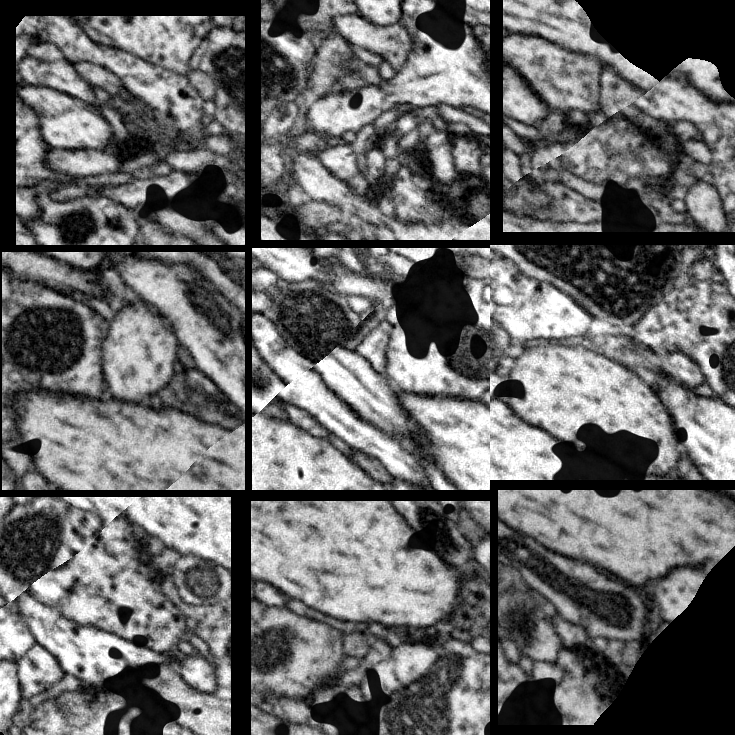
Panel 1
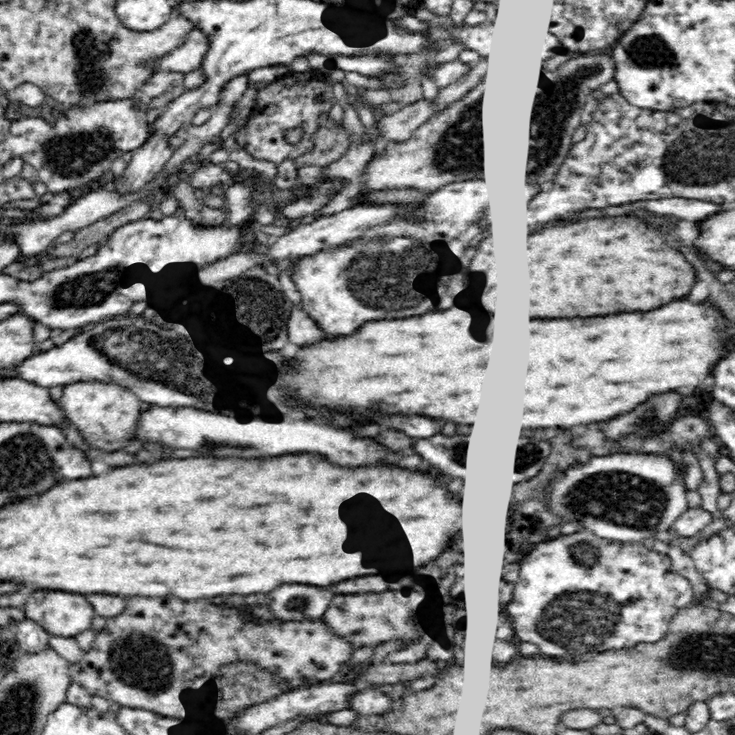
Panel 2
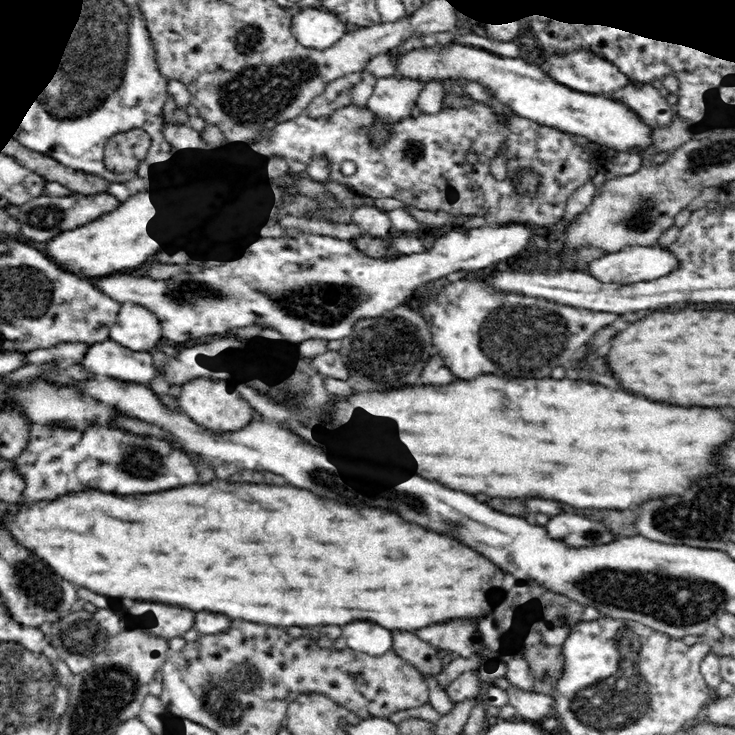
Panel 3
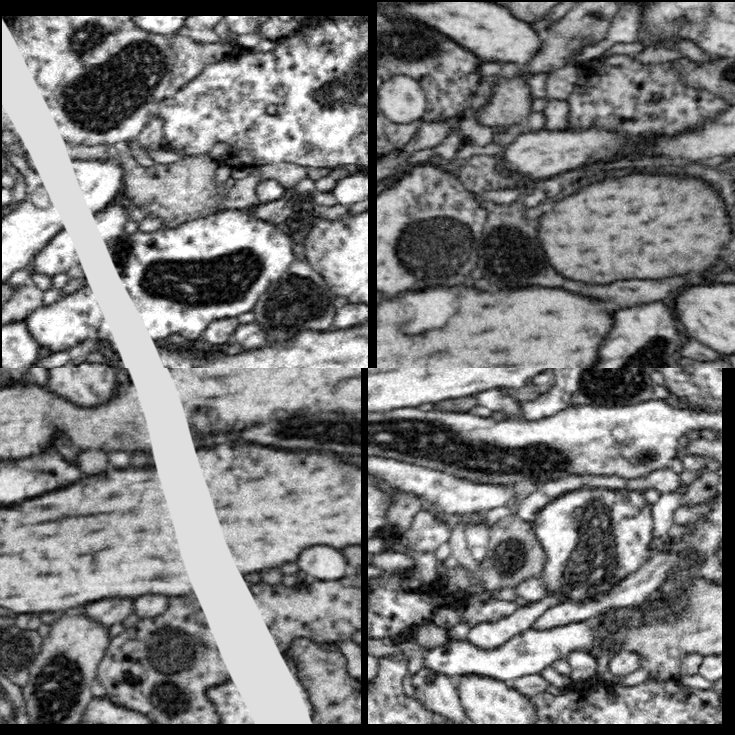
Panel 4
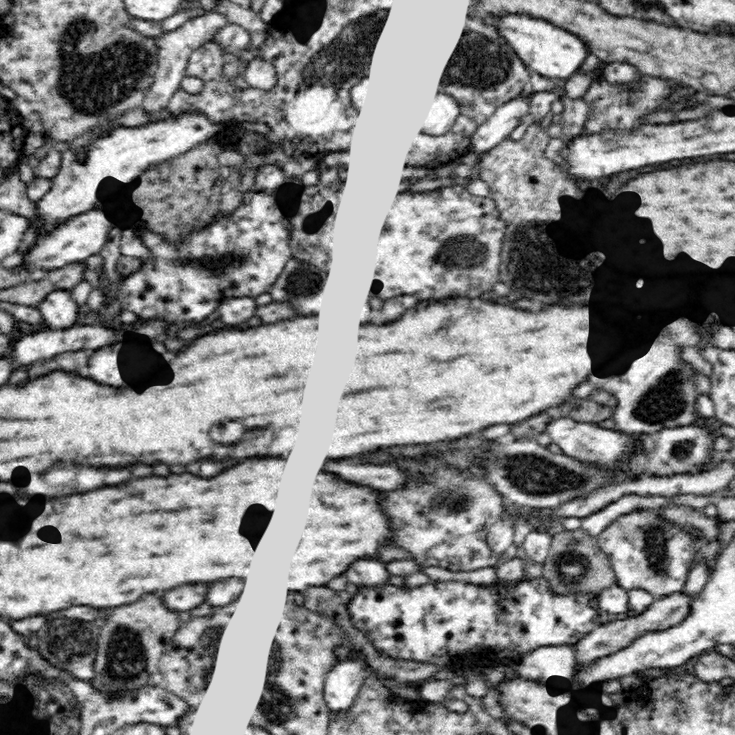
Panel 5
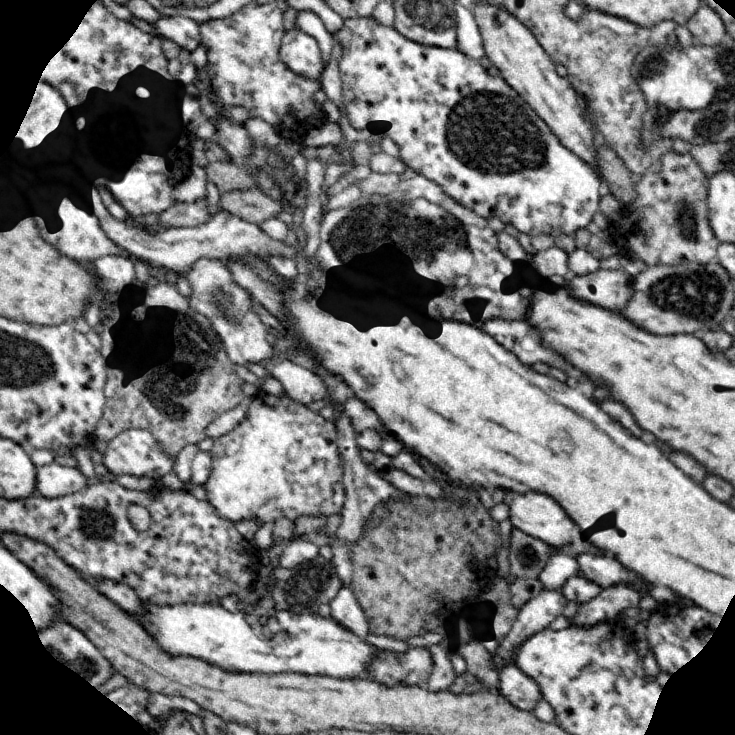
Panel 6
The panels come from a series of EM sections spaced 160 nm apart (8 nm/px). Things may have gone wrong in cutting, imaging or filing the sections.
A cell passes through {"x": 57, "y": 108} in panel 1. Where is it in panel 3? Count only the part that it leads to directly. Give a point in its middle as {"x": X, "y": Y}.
{"x": 128, "y": 237}

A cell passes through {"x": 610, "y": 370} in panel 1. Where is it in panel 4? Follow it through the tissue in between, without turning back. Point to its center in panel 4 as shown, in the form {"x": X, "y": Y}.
{"x": 633, "y": 227}

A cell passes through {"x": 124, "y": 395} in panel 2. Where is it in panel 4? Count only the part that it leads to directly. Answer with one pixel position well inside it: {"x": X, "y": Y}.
{"x": 86, "y": 382}

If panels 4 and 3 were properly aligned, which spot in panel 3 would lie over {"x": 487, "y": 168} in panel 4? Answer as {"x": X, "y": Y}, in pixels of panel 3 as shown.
{"x": 597, "y": 273}

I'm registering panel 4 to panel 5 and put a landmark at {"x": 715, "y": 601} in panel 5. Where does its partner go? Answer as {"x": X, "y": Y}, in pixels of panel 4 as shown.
{"x": 649, "y": 594}

